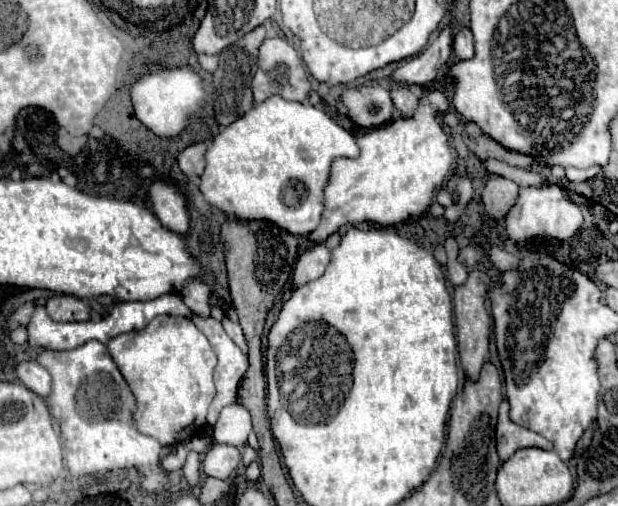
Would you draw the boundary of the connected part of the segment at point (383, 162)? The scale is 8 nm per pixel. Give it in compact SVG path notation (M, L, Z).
M429 91L419 101L413 117L397 117L391 125L371 129L357 137L361 149L359 157L339 157L331 165L329 181L323 189L325 209L319 227L307 235L309 243L325 243L327 237L343 225L363 221L395 225L425 213L431 207L433 193L443 185L453 163L449 137L439 125L441 113L447 111L447 107L449 99L441 91Z

